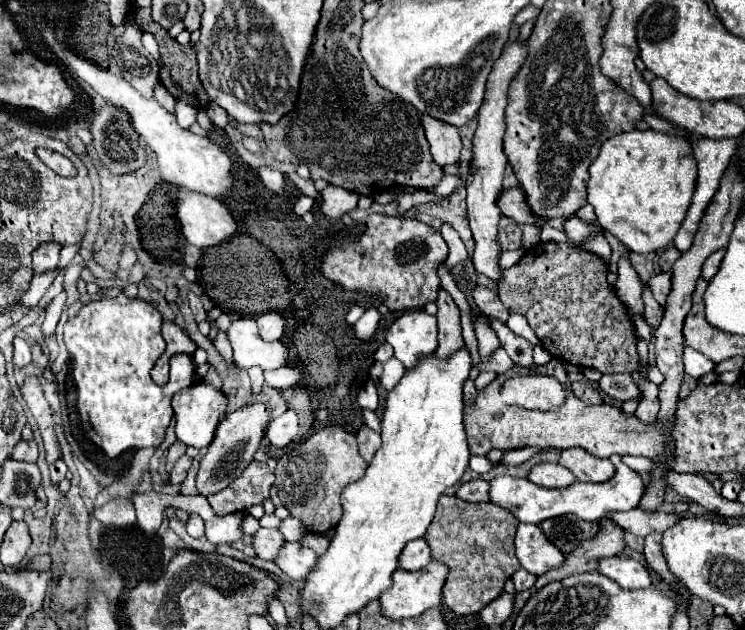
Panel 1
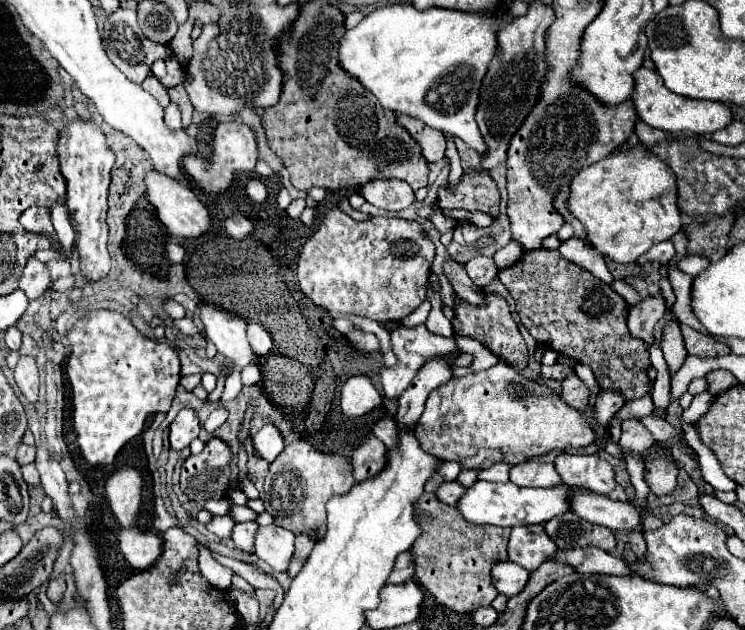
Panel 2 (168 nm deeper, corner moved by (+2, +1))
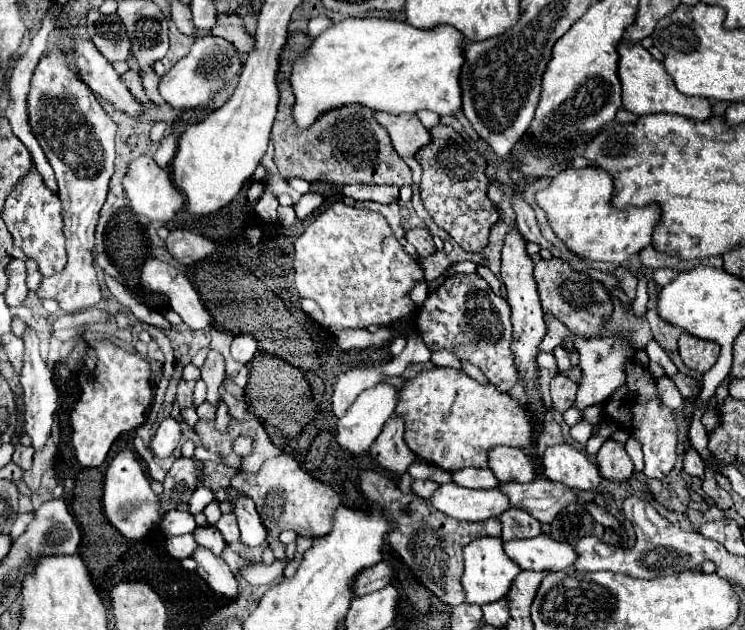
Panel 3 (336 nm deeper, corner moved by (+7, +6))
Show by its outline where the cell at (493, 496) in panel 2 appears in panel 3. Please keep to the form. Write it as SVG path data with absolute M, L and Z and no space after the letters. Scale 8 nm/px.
M455 482L441 484L437 494L433 494L433 506L457 520L479 522L487 518L495 518L505 510L513 508L509 496L501 492L499 486L489 490L475 490L457 486Z

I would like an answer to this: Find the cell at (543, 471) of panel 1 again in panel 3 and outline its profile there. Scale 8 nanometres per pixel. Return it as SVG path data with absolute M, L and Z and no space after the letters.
M507 446L493 448L493 454L489 454L489 468L499 482L533 482L539 472L539 464L533 456Z

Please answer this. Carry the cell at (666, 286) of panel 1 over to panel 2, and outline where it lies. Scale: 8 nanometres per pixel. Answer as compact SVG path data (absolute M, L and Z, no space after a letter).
M650 297L638 305L634 305L628 313L628 331L630 335L644 341L646 347L654 341L654 325L662 319L666 311L664 297Z

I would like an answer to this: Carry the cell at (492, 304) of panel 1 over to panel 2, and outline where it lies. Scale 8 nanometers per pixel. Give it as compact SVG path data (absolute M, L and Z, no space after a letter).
M444 261L444 275L448 277L452 289L468 303L476 303L480 305L484 301L482 297L482 289L478 289L474 285L474 281L468 277L464 265L456 263L456 261Z

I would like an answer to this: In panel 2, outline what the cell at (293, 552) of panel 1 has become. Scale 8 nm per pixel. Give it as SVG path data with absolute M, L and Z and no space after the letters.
M258 527L254 553L274 571L286 571L294 555L294 533L284 527Z

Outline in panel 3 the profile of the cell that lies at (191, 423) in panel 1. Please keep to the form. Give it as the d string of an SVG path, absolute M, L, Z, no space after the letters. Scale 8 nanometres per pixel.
M167 416L159 428L157 428L157 434L155 438L151 440L151 448L157 456L169 456L177 446L179 446L179 440L181 440L181 430L183 430L183 422L179 418L173 418L173 416Z

